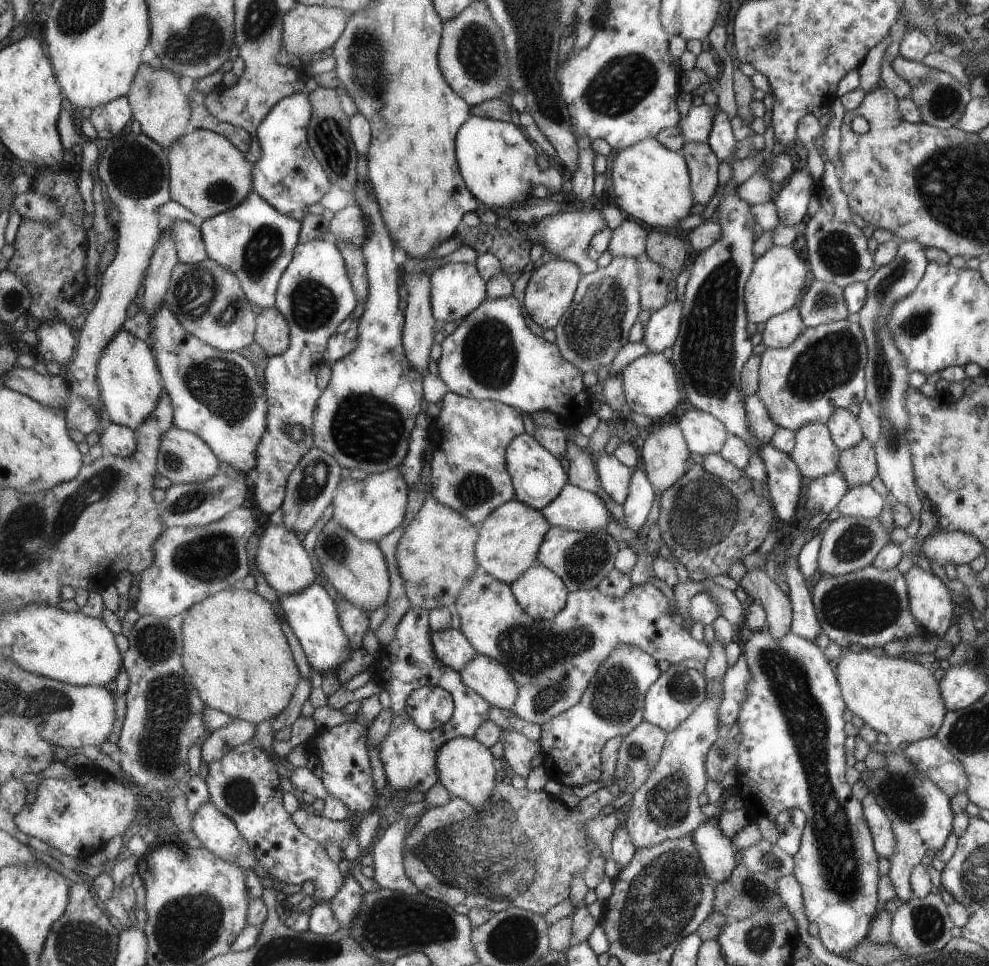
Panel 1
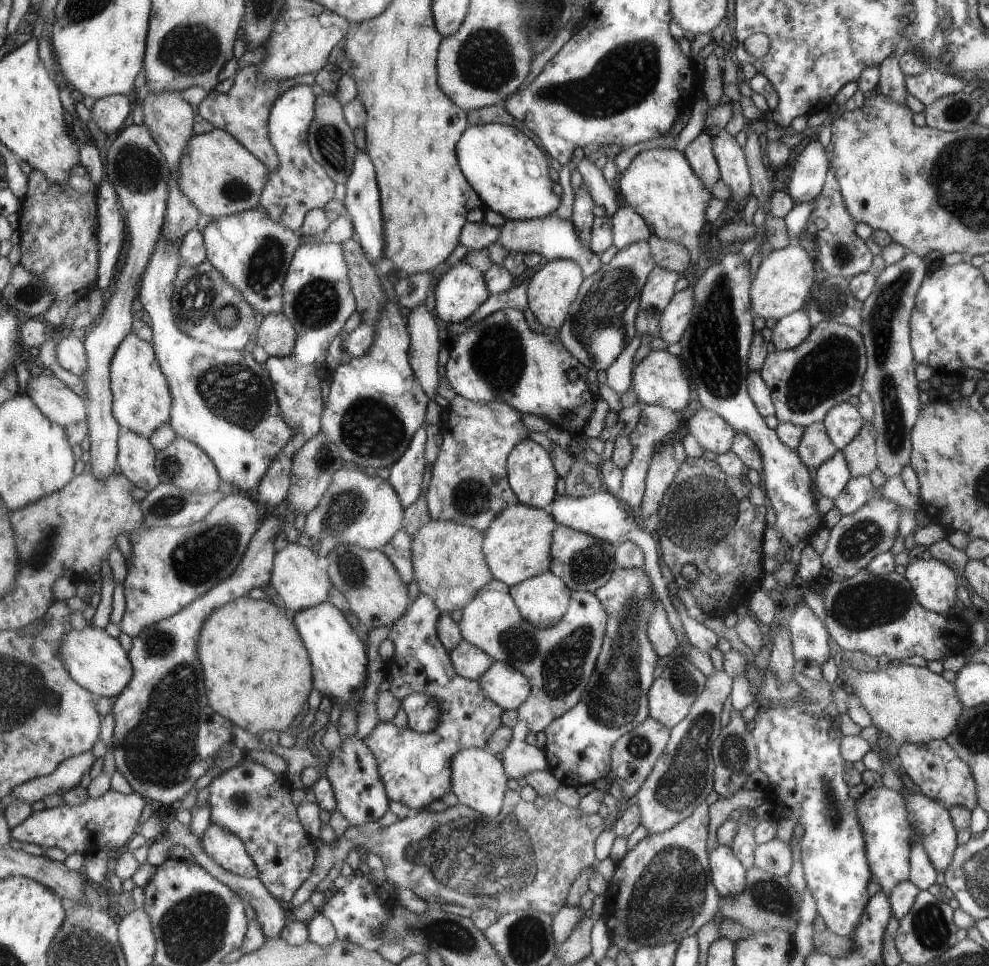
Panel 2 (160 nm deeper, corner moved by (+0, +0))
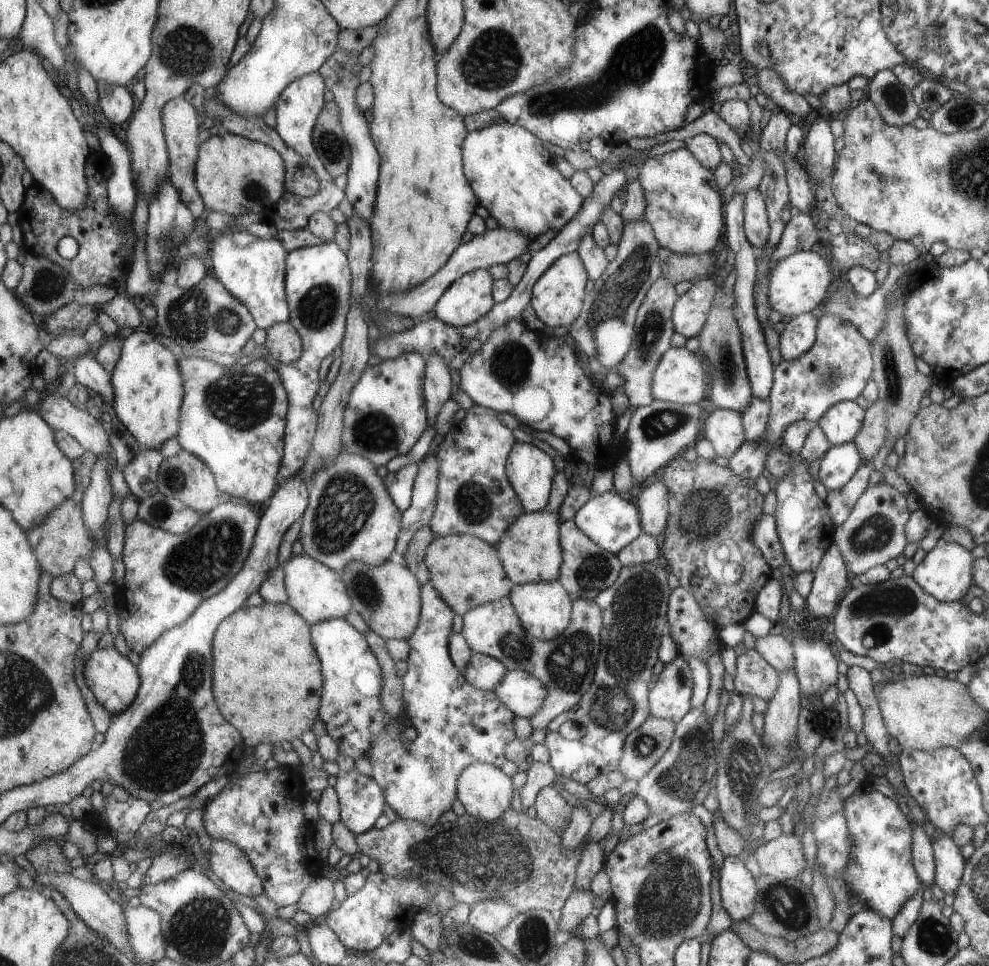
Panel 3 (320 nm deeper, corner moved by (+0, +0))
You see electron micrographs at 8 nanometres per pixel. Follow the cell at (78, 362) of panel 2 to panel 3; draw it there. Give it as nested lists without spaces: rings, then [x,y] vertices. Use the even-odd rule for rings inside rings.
[[[87,353],[80,357],[74,366],[76,380],[97,392],[103,400],[113,406],[116,388],[112,383],[112,374],[96,359]]]

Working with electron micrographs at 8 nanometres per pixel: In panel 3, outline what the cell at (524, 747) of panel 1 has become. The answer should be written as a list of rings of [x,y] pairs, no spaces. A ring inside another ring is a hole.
[[[553,785],[546,786],[537,797],[537,817],[544,820],[551,828],[558,832],[565,830],[571,822],[574,806],[571,802],[565,802],[565,798],[557,792]]]

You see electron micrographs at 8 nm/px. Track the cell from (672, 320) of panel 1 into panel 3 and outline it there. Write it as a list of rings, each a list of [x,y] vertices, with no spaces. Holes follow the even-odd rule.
[[[709,279],[691,282],[689,289],[681,294],[672,308],[675,330],[686,339],[699,334],[708,318],[715,294],[715,284]]]

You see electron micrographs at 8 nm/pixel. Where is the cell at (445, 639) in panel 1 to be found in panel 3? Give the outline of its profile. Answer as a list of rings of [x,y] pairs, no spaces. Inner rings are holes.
[[[473,653],[469,666],[465,671],[466,679],[478,689],[495,691],[498,684],[503,682],[508,668],[501,662],[489,655]]]

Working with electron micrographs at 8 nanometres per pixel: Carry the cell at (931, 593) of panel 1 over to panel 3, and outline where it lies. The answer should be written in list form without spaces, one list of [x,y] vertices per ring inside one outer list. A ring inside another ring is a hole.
[[[943,542],[943,546],[937,543],[929,550],[923,560],[916,565],[914,572],[911,574],[912,579],[929,596],[942,603],[950,603],[961,600],[961,597],[971,586],[973,556],[969,554],[969,549],[964,545],[958,545],[956,542]]]

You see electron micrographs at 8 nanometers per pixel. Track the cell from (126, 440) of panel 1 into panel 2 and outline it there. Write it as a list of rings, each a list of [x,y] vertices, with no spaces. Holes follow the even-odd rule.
[[[123,430],[118,447],[120,470],[134,485],[149,492],[162,482],[156,469],[158,450],[150,438]]]

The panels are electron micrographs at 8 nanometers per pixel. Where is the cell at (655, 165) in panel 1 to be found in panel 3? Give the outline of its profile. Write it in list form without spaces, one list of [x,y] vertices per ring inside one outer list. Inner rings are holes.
[[[680,147],[677,150],[649,158],[643,164],[639,173],[639,180],[643,185],[646,199],[646,219],[652,225],[659,246],[680,255],[694,255],[697,253],[708,253],[719,240],[721,226],[724,225],[724,216],[721,216],[721,200],[719,190],[715,188],[715,178],[709,169],[689,152],[689,149]]]

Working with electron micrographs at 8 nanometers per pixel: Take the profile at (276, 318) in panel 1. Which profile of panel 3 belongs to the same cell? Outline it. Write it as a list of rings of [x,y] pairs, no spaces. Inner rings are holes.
[[[293,323],[274,324],[266,331],[266,348],[276,360],[281,363],[291,364],[301,358],[304,342]]]

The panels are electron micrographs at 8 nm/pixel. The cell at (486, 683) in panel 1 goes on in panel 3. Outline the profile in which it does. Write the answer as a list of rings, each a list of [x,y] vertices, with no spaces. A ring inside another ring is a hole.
[[[509,671],[495,692],[517,717],[531,718],[545,704],[549,689],[527,671]]]

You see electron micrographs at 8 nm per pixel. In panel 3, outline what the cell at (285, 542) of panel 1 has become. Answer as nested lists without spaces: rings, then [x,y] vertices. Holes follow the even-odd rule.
[[[303,553],[300,556],[291,556],[291,559],[283,564],[286,572],[286,587],[291,604],[310,625],[328,621],[331,619],[344,619],[354,608],[352,596],[348,591],[341,572],[329,568],[321,561]]]

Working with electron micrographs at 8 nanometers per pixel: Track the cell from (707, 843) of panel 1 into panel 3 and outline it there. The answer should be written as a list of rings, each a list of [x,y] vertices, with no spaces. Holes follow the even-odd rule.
[[[724,857],[718,873],[722,907],[727,916],[733,923],[747,922],[756,907],[755,878],[738,857]]]

